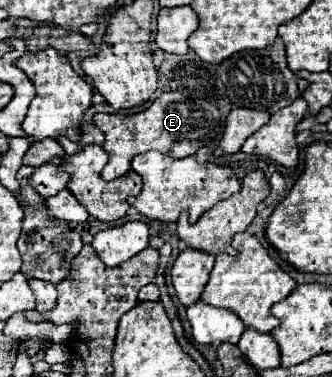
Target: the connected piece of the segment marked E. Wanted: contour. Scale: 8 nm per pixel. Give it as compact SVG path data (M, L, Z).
M163 92L153 104L137 114L95 114L93 122L105 134L103 150L109 154L109 162L101 172L103 180L115 180L131 168L131 158L149 150L165 152L173 158L185 158L195 154L209 140L223 132L223 122L217 106L201 98L187 98L181 92Z

